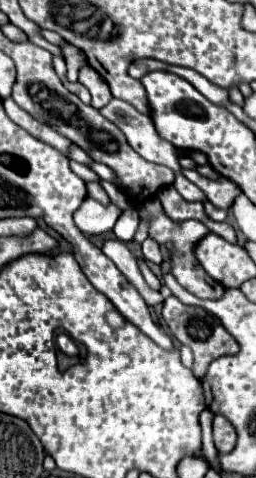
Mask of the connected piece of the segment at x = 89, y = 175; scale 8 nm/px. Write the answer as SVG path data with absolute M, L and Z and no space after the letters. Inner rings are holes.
M71 161L69 165L71 165L71 169L73 169L85 183L89 183L89 181L99 181L99 177L97 177L87 165L81 165L81 163L77 163L77 161Z

